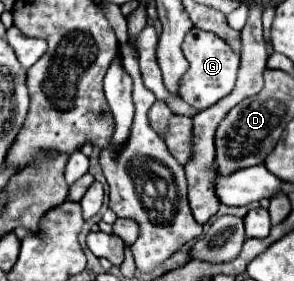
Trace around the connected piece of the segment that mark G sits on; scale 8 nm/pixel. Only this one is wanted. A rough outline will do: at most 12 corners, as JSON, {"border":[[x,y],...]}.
{"border":[[192,28],[178,94],[196,110],[232,92],[240,56]]}

